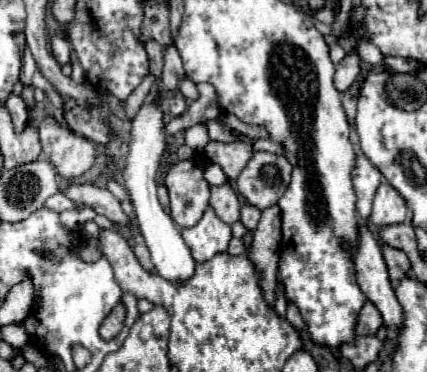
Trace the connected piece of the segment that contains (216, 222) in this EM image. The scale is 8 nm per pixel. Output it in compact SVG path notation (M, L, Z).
M209 206L203 218L193 228L183 228L183 240L191 246L197 262L207 262L219 252L227 252L231 240L231 226L225 224Z

